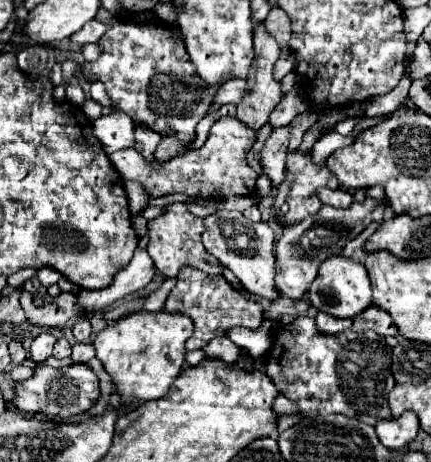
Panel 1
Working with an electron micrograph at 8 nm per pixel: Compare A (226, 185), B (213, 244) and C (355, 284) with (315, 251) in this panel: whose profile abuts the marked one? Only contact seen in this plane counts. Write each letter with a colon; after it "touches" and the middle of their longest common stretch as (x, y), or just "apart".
A: apart
B: touches (275, 270)
C: touches (319, 268)

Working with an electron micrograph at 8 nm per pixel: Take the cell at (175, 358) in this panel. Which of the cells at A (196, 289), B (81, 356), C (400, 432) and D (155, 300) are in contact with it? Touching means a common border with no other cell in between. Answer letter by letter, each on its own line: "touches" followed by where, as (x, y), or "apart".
A: touches (189, 317)
B: touches (94, 348)
C: apart
D: touches (152, 310)

